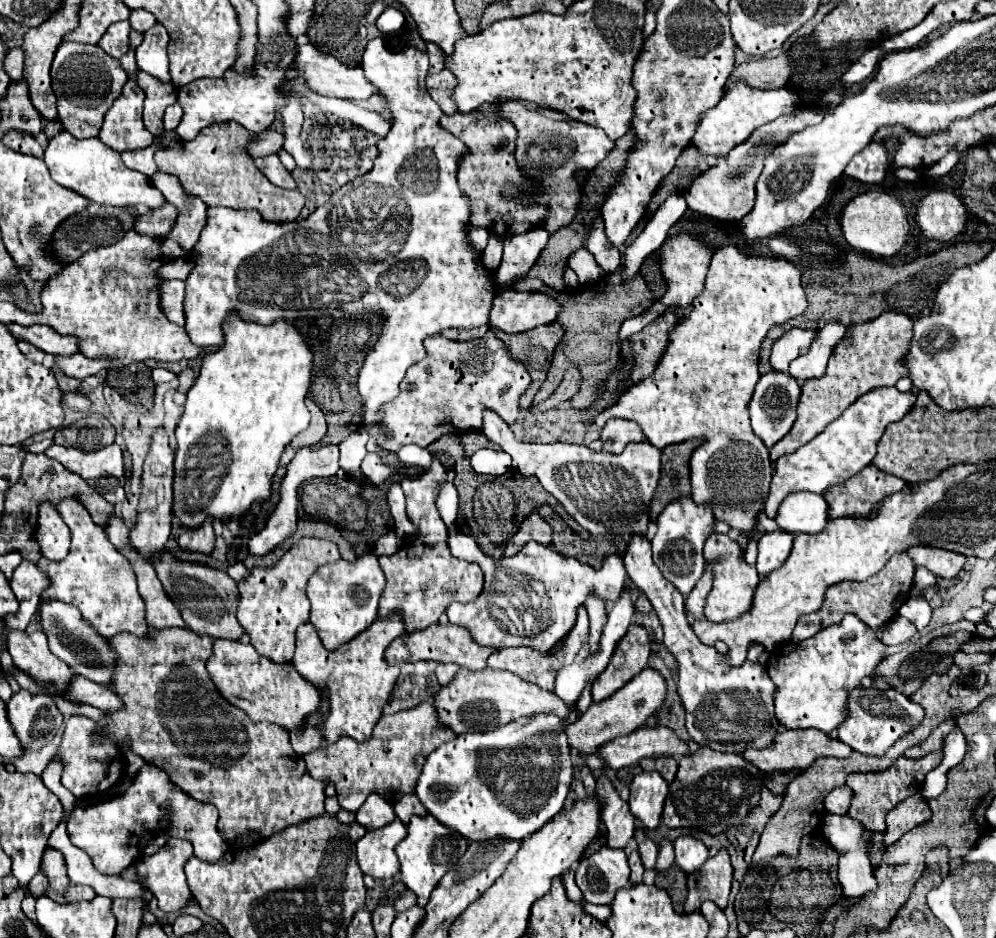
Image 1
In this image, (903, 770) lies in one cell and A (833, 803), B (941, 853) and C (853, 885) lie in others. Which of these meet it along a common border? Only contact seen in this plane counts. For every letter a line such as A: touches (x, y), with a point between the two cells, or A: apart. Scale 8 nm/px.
A: touches (851, 797)
B: apart
C: touches (859, 823)

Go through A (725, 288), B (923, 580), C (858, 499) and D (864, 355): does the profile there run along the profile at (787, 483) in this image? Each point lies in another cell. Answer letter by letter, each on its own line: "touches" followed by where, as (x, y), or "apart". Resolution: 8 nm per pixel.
A: touches (769, 488)
B: apart
C: touches (847, 479)
D: touches (832, 421)

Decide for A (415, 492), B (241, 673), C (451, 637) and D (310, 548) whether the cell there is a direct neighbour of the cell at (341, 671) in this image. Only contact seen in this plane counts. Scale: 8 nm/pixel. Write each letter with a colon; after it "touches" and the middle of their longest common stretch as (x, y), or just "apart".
A: touches (400, 613)
B: touches (304, 678)
C: touches (387, 647)
D: touches (295, 639)

